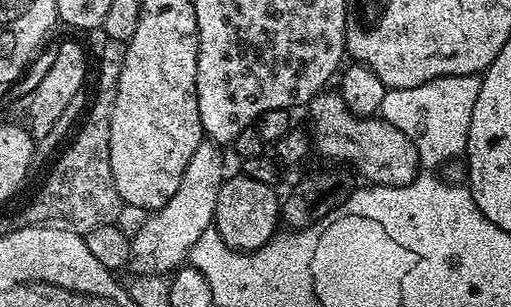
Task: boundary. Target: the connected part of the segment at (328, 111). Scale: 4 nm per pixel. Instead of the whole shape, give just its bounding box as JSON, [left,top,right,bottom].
[308,91,419,185]

